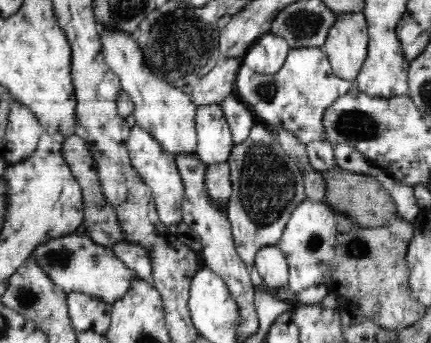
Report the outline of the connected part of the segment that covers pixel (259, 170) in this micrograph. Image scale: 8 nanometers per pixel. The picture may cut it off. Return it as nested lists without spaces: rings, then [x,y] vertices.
[[[259,121],[253,123],[249,137],[243,143],[233,145],[226,162],[231,170],[231,188],[234,189],[229,205],[227,205],[227,219],[232,227],[236,253],[244,261],[248,275],[256,289],[264,289],[277,301],[293,302],[296,300],[296,294],[288,287],[275,289],[263,284],[263,278],[256,268],[255,259],[261,246],[278,243],[291,213],[299,203],[307,199],[303,174],[294,160],[285,155],[276,134],[271,132],[268,125]]]

